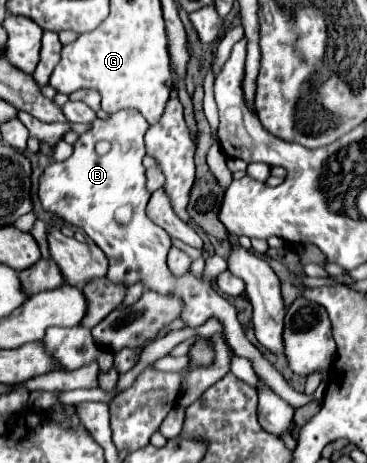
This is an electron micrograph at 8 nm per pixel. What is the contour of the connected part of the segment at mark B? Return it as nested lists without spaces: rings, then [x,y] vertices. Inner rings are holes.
[[[120,110],[116,114],[110,114],[106,120],[94,120],[92,128],[84,134],[74,144],[74,154],[58,164],[50,164],[44,174],[40,176],[40,202],[44,210],[54,212],[56,216],[64,218],[66,222],[82,228],[108,256],[110,268],[108,268],[108,278],[112,282],[124,282],[126,286],[144,282],[146,288],[156,290],[156,292],[174,292],[182,296],[184,300],[184,310],[182,310],[182,320],[190,326],[196,328],[204,324],[210,316],[216,316],[224,328],[226,336],[232,342],[232,348],[238,356],[244,356],[252,362],[256,374],[266,380],[266,384],[288,404],[294,408],[304,406],[312,400],[322,401],[327,389],[327,382],[319,384],[316,391],[311,395],[300,394],[294,388],[286,384],[282,374],[260,354],[256,346],[252,346],[244,330],[236,318],[236,308],[222,298],[218,292],[210,290],[210,278],[216,276],[218,272],[228,270],[226,258],[220,256],[210,256],[206,260],[206,270],[204,270],[204,280],[196,280],[192,274],[186,274],[182,278],[174,278],[166,266],[166,254],[172,246],[170,236],[156,226],[152,220],[146,216],[146,206],[150,200],[150,190],[146,188],[146,168],[142,166],[142,158],[146,156],[146,146],[144,146],[144,134],[148,130],[148,122],[140,112],[132,110]]]

